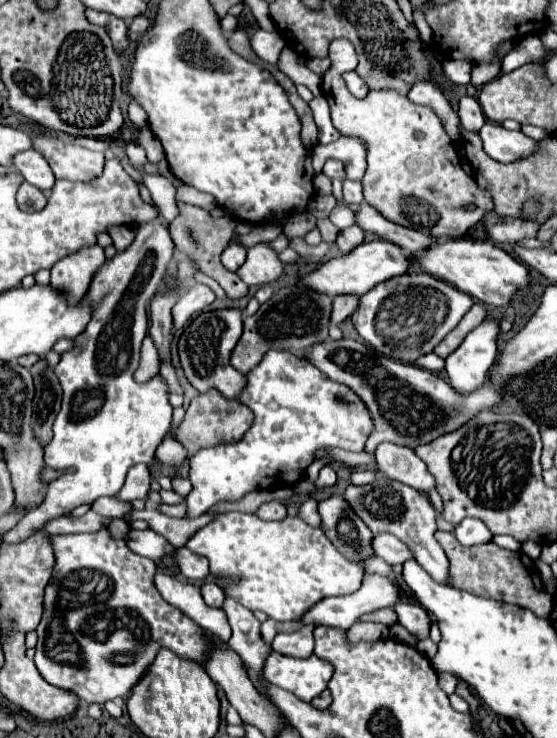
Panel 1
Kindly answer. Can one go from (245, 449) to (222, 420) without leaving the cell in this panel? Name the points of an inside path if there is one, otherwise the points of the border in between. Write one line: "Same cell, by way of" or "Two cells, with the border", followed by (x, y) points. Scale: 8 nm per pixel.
Two cells, with the border (190, 478), (190, 458), (197, 451), (213, 448), (217, 445), (236, 443), (253, 426), (253, 410), (243, 405), (238, 398)

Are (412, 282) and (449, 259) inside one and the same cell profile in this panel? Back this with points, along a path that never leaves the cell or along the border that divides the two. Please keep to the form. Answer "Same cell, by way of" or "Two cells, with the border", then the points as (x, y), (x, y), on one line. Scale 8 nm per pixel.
Two cells, with the border (423, 272), (437, 279), (448, 281), (457, 289), (470, 295), (475, 301)

